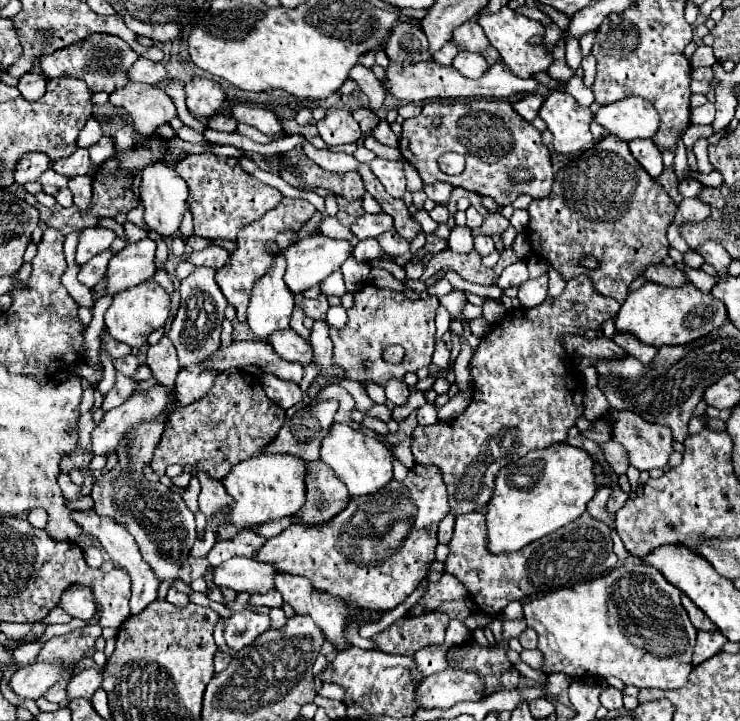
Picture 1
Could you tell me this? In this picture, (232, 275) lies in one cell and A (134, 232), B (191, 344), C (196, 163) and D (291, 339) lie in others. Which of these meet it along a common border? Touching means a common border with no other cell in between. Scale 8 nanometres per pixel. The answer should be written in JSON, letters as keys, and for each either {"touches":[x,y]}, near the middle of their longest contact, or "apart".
{"A":"apart","B":{"touches":[220,288]},"C":{"touches":[258,218]},"D":"apart"}

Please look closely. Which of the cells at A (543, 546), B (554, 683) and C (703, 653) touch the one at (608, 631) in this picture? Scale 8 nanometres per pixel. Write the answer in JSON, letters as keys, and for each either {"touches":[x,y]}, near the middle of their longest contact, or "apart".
{"A":{"touches":[570,585]},"B":{"touches":[562,673]},"C":{"touches":[693,647]}}

